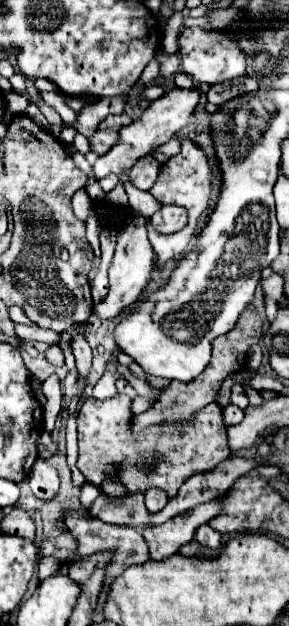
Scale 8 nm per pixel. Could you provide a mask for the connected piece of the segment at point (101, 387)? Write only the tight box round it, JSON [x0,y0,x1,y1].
[92,349,120,399]

